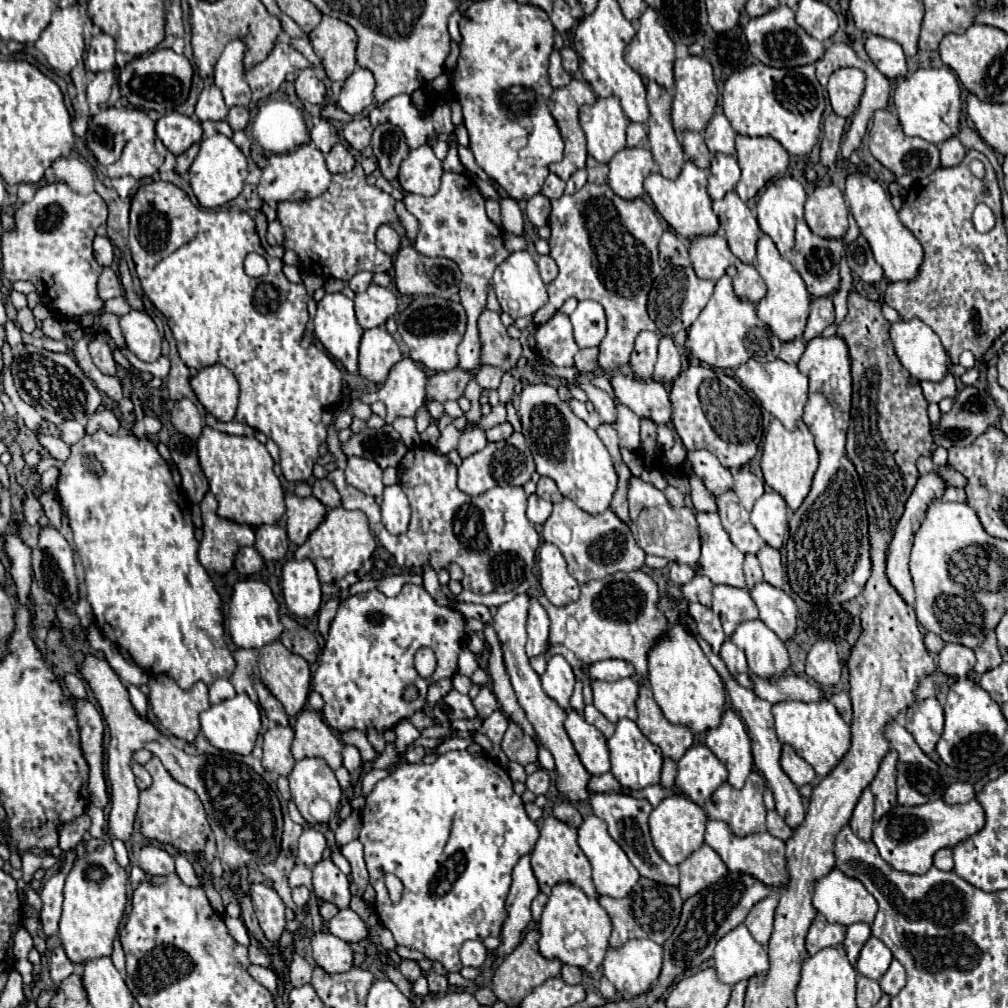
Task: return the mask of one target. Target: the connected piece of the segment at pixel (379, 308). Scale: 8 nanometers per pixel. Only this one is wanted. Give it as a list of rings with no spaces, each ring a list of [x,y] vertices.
[[[370,285],[364,293],[354,297],[356,319],[362,329],[380,327],[396,313],[396,295],[380,285]]]

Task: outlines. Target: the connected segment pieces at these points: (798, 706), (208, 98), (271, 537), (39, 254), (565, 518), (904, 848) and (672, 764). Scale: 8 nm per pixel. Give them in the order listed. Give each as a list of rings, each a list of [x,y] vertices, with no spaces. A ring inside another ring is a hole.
[[[820,697],[812,703],[780,701],[772,705],[772,717],[778,741],[790,745],[804,761],[808,761],[814,767],[818,779],[826,777],[850,747],[850,725],[840,719],[836,707],[832,707],[826,697]]]
[[[208,85],[202,89],[198,103],[196,103],[196,115],[200,121],[220,121],[226,119],[228,107],[222,99],[222,93],[216,85]]]
[[[260,525],[256,529],[256,545],[258,553],[266,561],[280,561],[288,551],[286,529],[280,525]]]
[[[50,183],[36,191],[34,199],[20,205],[14,213],[16,229],[2,235],[2,273],[4,277],[14,283],[20,279],[26,279],[38,287],[38,293],[42,295],[48,309],[56,315],[62,315],[64,319],[78,319],[82,313],[96,313],[102,309],[104,301],[98,297],[98,277],[102,267],[96,263],[92,255],[92,239],[96,227],[106,223],[106,203],[98,193],[90,195],[78,195],[74,193],[66,183]]]
[[[566,497],[554,505],[552,515],[544,523],[542,539],[560,549],[568,563],[568,571],[580,581],[580,585],[616,571],[640,569],[646,557],[646,553],[636,545],[630,527],[622,519],[618,519],[612,509],[606,509],[600,515],[588,515]]]
[[[938,799],[918,807],[894,807],[874,825],[872,841],[878,845],[882,859],[894,869],[922,875],[932,867],[932,857],[938,849],[954,847],[980,831],[980,827],[984,827],[984,809],[976,799],[964,805],[948,805],[944,799]]]
[[[664,759],[664,767],[662,767],[662,779],[660,779],[660,785],[662,787],[672,787],[672,783],[674,783],[674,779],[676,779],[676,761],[672,761],[672,759]]]

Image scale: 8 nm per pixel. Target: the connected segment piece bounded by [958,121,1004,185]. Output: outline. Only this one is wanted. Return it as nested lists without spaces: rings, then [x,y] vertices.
[[[960,121],[958,139],[962,141],[962,145],[964,145],[966,149],[976,149],[976,151],[984,153],[984,155],[990,159],[990,163],[992,163],[992,167],[996,169],[996,175],[998,175],[998,179],[1000,179],[1000,185],[1002,185],[1004,175],[1002,175],[1002,167],[1000,167],[1000,163],[998,163],[998,159],[996,159],[994,149],[992,149],[992,147],[988,147],[988,145],[980,139],[980,135],[978,135],[974,129],[970,129],[970,127],[966,125],[966,121]]]

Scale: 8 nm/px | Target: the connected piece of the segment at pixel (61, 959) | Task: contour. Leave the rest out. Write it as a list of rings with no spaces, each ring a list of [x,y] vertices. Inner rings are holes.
[[[56,947],[50,955],[50,979],[58,985],[62,979],[66,979],[74,971],[74,963],[66,957],[62,947]]]

